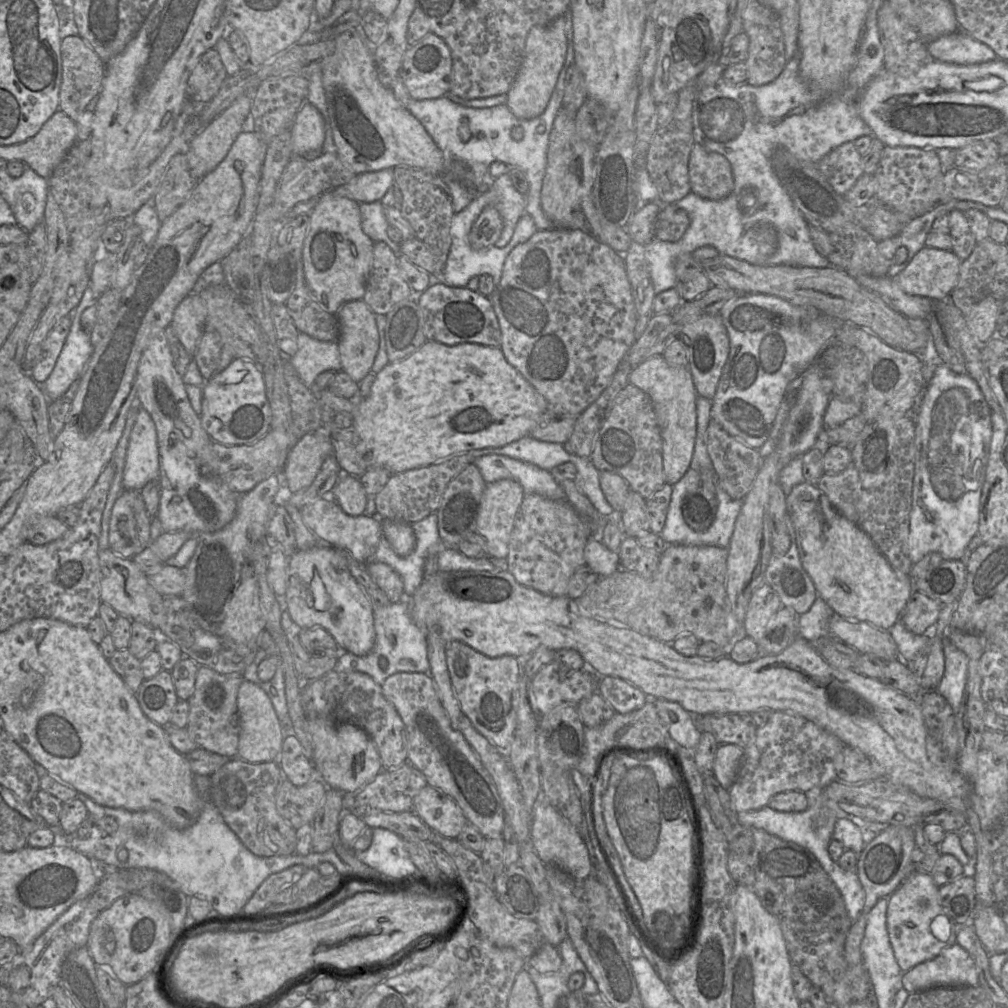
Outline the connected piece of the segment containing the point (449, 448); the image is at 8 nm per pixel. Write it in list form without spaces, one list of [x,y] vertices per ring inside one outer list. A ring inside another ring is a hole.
[[[426,341],[417,351],[408,357],[393,363],[388,363],[375,375],[370,394],[363,399],[355,400],[353,410],[352,430],[357,436],[357,452],[367,469],[382,467],[392,474],[402,473],[412,469],[424,468],[437,464],[452,455],[465,453],[483,448],[498,448],[529,435],[539,417],[548,410],[546,400],[535,388],[515,369],[505,358],[500,347],[490,347],[476,343],[461,343],[453,346],[436,341]],[[476,368],[481,372],[476,375],[472,372]]]

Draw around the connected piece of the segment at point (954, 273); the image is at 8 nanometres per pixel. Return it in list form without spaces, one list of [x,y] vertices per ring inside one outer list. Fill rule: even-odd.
[[[924,246],[892,280],[907,294],[943,300],[958,282],[961,262],[951,250]]]

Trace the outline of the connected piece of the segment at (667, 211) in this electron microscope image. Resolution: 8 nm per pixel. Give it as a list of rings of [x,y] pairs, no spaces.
[[[675,204],[662,205],[657,217],[655,239],[677,242],[690,225],[690,218],[685,210]]]

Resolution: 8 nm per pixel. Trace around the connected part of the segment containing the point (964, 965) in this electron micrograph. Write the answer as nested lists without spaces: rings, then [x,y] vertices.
[[[958,944],[945,948],[935,958],[903,972],[902,987],[909,993],[933,987],[977,986],[974,959]]]

